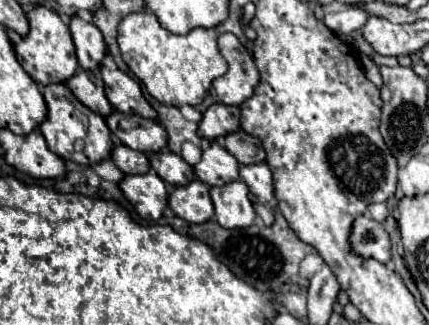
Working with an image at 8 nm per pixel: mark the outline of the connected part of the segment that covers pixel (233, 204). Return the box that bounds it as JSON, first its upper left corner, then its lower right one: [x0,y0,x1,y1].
[210,180,256,228]

